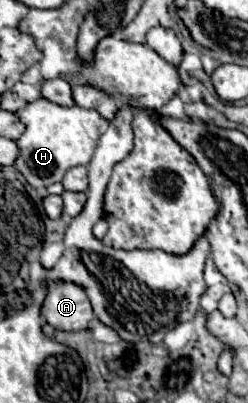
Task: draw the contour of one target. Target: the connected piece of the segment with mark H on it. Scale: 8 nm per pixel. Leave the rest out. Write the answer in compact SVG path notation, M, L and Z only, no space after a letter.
M38 98L36 102L20 110L20 120L26 124L26 132L22 134L22 138L18 138L22 154L18 156L16 168L24 174L32 188L62 182L64 174L70 168L90 164L98 146L100 132L108 124L96 110L86 110L80 106L64 108L46 98Z

